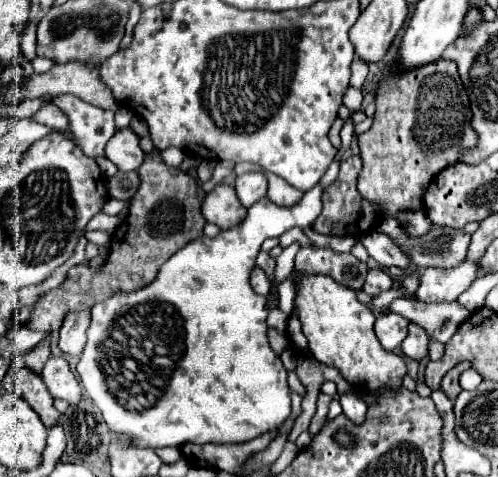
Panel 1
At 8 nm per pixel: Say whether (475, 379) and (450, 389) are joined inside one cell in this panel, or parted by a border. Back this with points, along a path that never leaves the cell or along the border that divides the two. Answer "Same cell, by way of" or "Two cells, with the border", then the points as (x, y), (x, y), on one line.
Two cells, with the border (462, 389), (460, 383), (460, 375), (463, 372), (465, 372), (465, 370), (471, 369), (472, 367)

